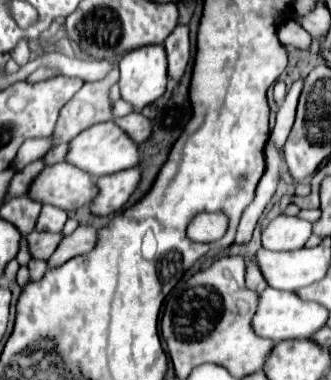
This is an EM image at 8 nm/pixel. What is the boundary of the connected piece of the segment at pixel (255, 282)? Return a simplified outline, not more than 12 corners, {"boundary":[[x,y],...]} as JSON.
{"boundary":[[254,260],[246,264],[246,286],[262,292],[268,286]]}

